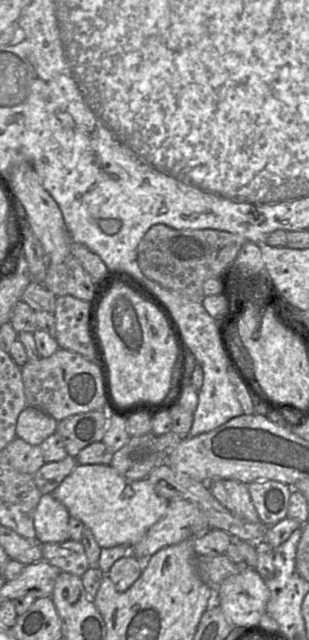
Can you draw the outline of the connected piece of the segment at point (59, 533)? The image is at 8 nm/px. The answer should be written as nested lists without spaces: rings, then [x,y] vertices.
[[[51,493],[42,494],[34,514],[36,539],[44,543],[61,543],[70,539],[67,508]]]

